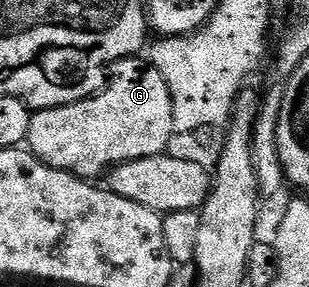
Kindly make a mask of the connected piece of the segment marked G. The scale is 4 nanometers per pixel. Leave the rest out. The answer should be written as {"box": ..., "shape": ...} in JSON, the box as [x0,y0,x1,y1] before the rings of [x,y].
{"box":[27,56,175,179],"shape":[[[140,56],[124,57],[122,61],[112,66],[111,76],[108,78],[107,84],[101,92],[89,97],[86,101],[76,101],[70,105],[63,107],[55,107],[54,109],[39,109],[34,112],[31,119],[31,131],[27,148],[34,157],[38,157],[44,165],[49,165],[52,169],[66,169],[68,173],[73,173],[77,177],[86,179],[97,179],[109,172],[114,165],[121,165],[124,161],[134,161],[135,159],[147,159],[148,157],[159,157],[166,152],[165,149],[169,145],[169,140],[175,137],[173,131],[173,104],[171,103],[171,91],[167,91],[167,83],[163,79],[163,75],[159,75],[159,71],[148,60],[141,61]]]}

